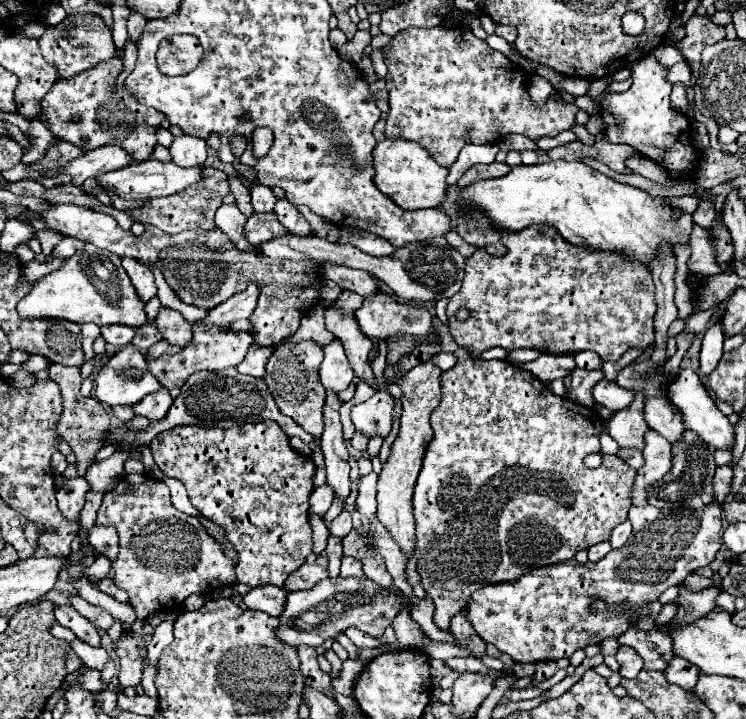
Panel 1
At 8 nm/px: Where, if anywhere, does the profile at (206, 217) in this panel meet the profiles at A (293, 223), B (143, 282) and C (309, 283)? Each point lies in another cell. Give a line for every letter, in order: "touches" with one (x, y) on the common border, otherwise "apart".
A: apart
B: apart
C: touches (179, 232)

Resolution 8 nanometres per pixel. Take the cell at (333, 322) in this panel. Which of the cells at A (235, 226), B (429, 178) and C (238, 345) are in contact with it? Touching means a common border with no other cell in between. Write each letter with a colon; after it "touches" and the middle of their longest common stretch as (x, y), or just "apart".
A: apart
B: apart
C: apart

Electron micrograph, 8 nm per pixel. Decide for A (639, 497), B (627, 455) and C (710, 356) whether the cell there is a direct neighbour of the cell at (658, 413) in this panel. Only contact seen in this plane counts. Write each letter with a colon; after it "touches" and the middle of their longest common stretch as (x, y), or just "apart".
A: touches (660, 434)
B: apart
C: apart

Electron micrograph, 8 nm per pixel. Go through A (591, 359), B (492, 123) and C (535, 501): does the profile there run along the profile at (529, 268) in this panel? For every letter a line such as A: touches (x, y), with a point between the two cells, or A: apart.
A: touches (592, 352)
B: apart
C: touches (469, 352)

